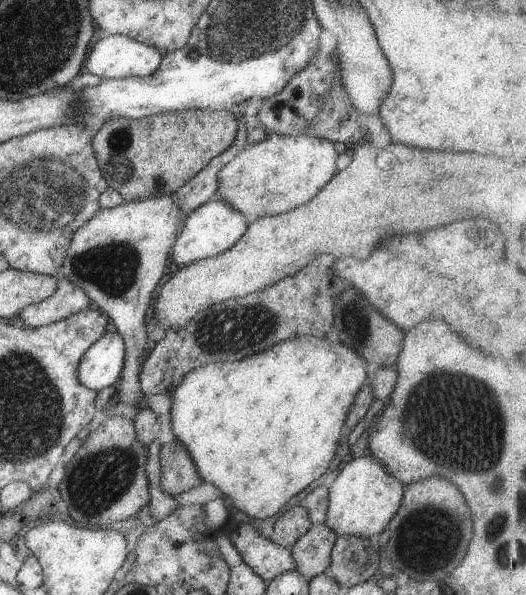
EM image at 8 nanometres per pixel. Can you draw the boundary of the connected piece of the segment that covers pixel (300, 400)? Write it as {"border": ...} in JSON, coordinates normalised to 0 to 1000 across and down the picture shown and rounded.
{"border":[[[559,563],[502,592],[483,593],[481,597],[460,602],[451,607],[411,607],[405,610],[388,610],[365,622],[359,622],[338,644],[338,649],[325,655],[325,687],[323,719],[325,726],[338,743],[352,750],[361,770],[369,775],[375,795],[380,803],[399,810],[413,824],[414,832],[433,834],[443,844],[443,850],[456,861],[462,861],[475,871],[502,874],[521,867],[544,844],[572,824],[578,824],[589,810],[597,810],[606,800],[620,793],[627,783],[627,773],[635,766],[641,746],[648,736],[648,719],[662,687],[673,672],[686,645],[694,640],[696,608],[667,585],[639,573],[635,566],[593,568],[593,565]]]}

